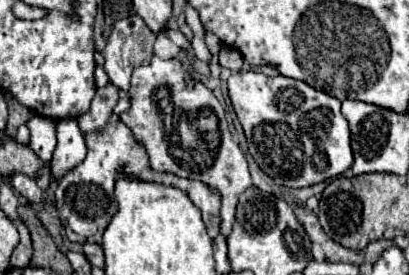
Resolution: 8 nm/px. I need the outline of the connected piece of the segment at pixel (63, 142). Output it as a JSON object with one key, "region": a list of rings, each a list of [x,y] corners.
{"region":[[[74,119],[60,121],[56,125],[56,131],[58,131],[58,145],[50,159],[50,181],[62,179],[62,175],[72,171],[86,157],[84,133],[80,131]]]}

